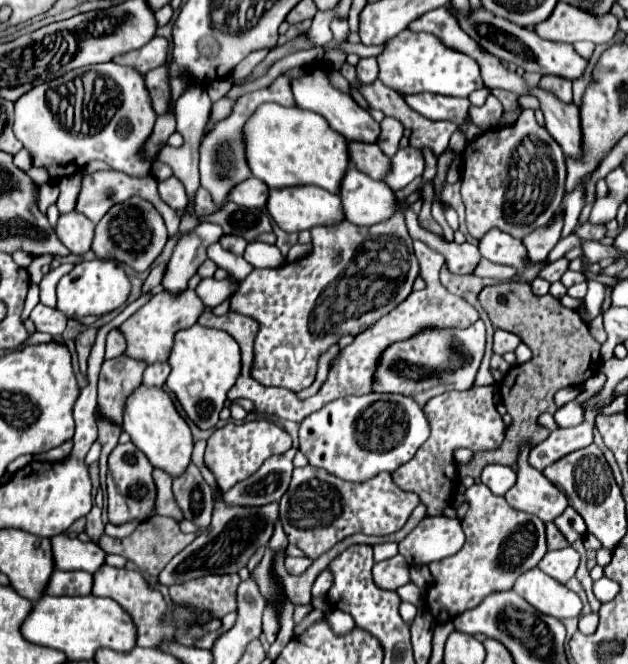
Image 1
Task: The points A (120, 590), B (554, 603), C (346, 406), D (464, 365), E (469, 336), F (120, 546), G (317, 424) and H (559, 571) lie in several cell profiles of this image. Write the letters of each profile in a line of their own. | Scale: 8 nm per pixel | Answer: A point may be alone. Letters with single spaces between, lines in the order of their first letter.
A
B
C G
D E
F
H

